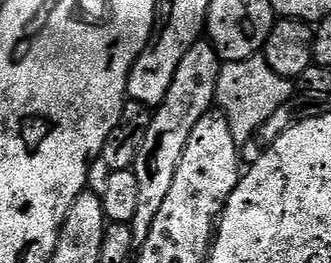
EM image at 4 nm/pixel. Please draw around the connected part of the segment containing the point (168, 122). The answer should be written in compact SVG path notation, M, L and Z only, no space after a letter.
M201 40L196 42L191 48L190 52L186 52L186 56L182 56L182 64L178 64L178 72L174 72L174 84L170 84L170 92L166 92L166 100L162 100L162 104L155 107L152 119L150 120L150 128L146 128L146 140L142 140L142 148L138 148L138 156L132 165L134 176L138 176L138 209L134 216L134 220L130 223L132 231L134 232L134 240L137 244L146 241L150 236L150 228L154 228L154 220L158 217L158 212L162 208L162 204L166 200L166 195L170 193L170 187L174 185L174 172L178 172L178 164L182 160L182 152L186 152L186 140L190 140L190 132L194 132L194 124L198 124L198 120L202 120L202 116L209 113L213 109L214 99L216 97L216 85L218 84L218 76L221 68L220 57L216 54L216 47L212 45L211 41Z

